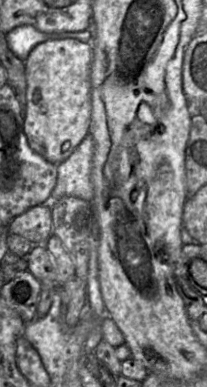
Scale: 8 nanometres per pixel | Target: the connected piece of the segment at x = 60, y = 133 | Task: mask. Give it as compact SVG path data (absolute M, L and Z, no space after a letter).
M74 38L49 39L36 45L25 60L27 103L24 132L29 146L56 165L66 160L90 131L92 56L93 50L89 43Z

